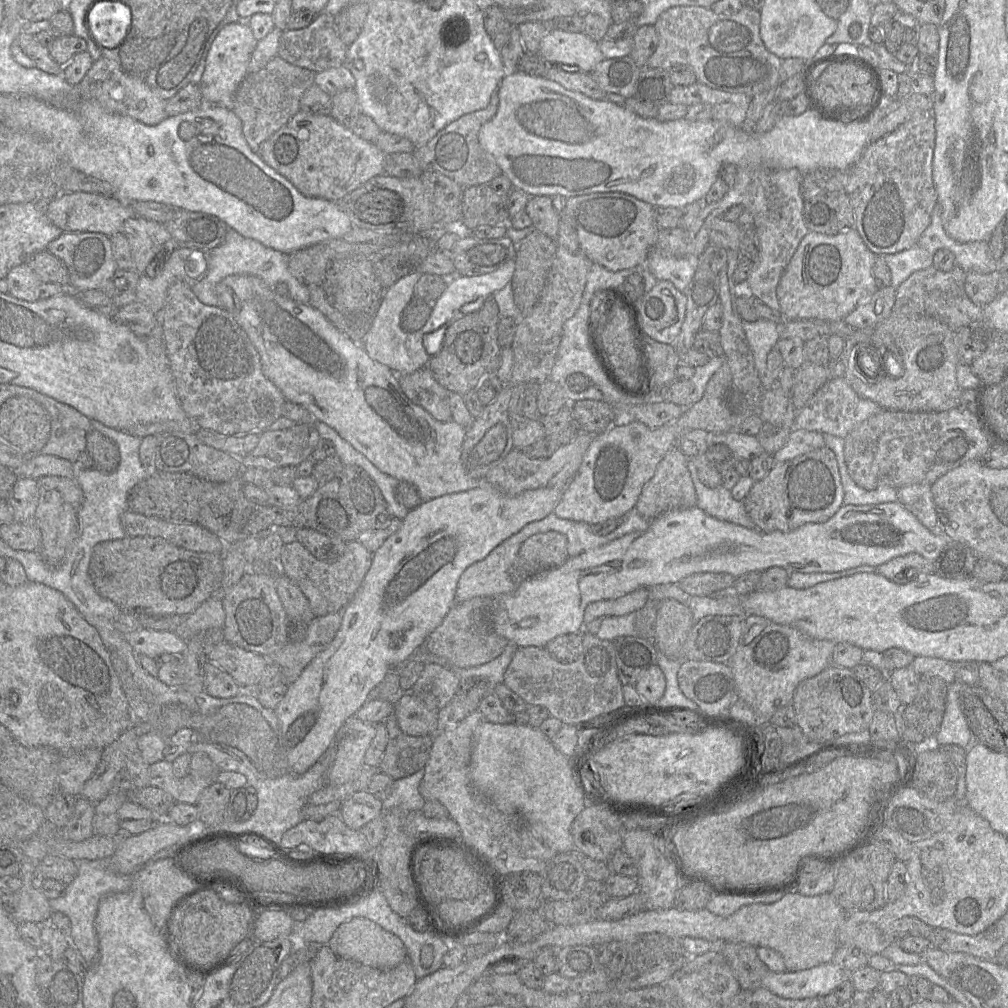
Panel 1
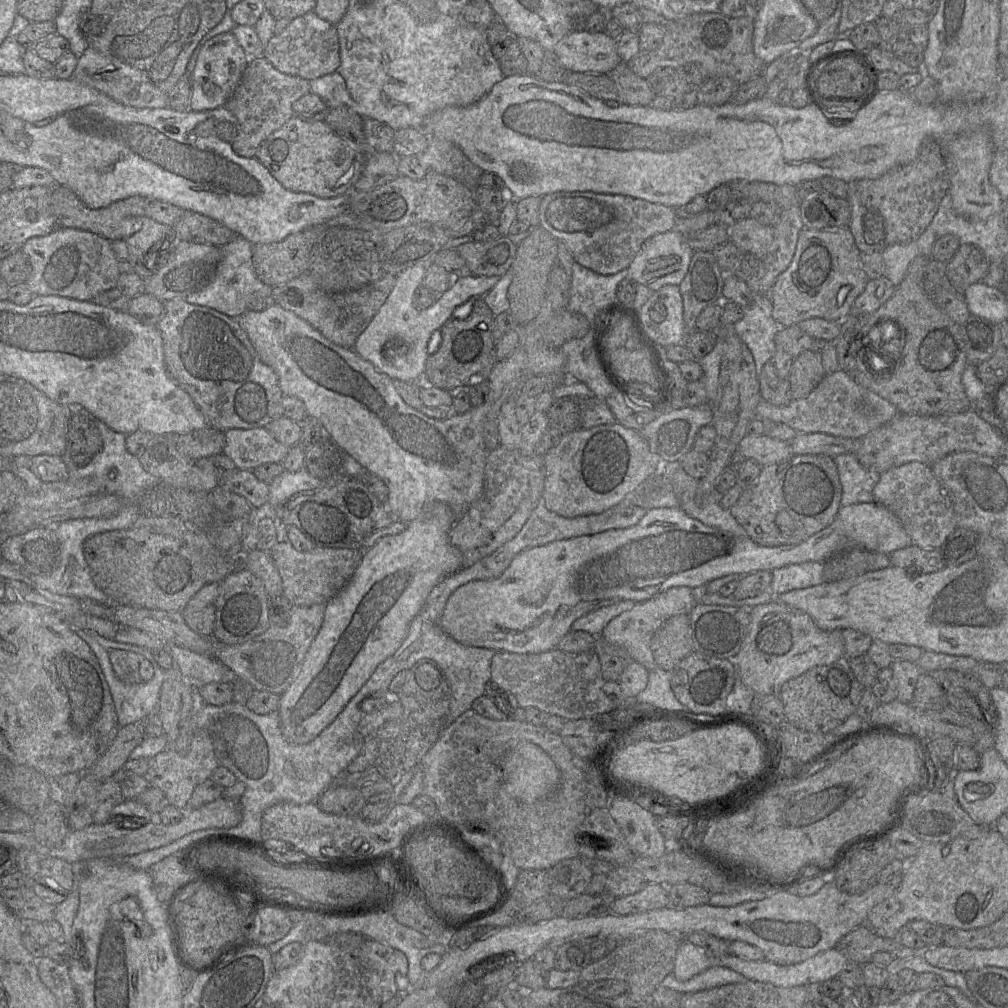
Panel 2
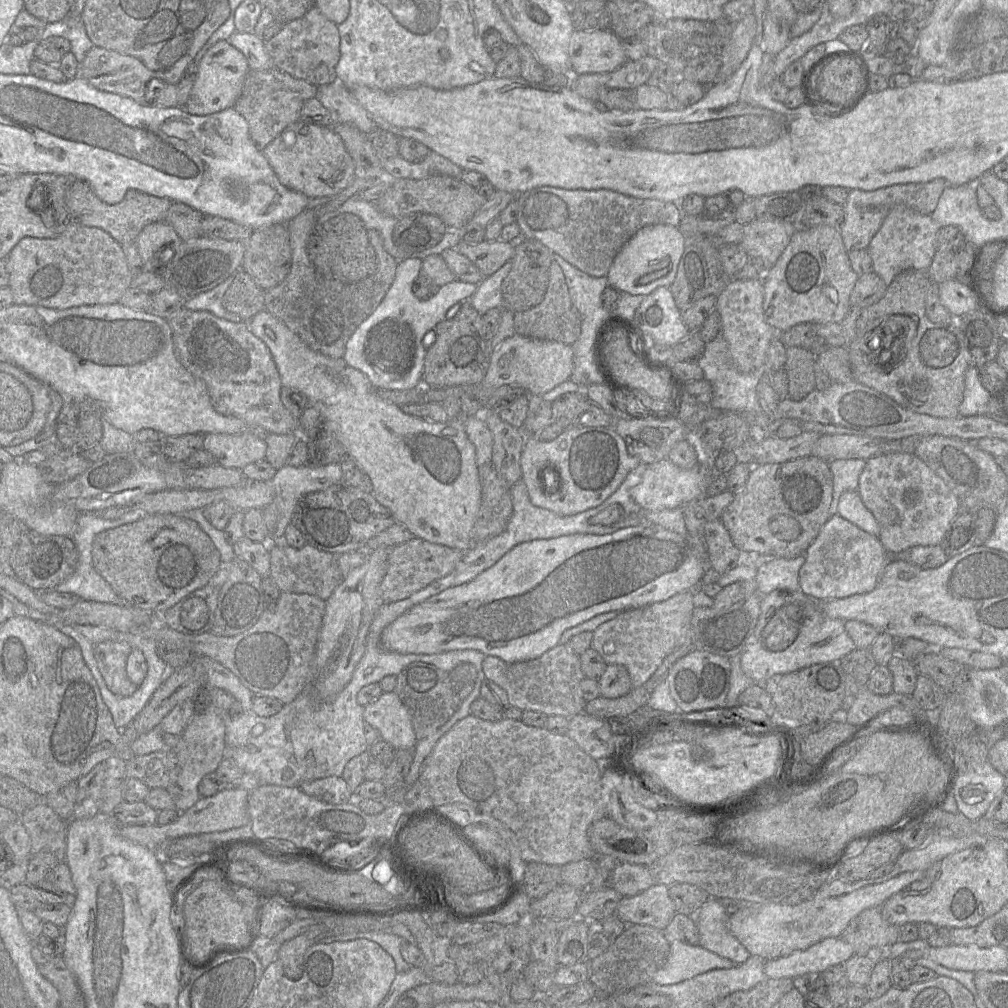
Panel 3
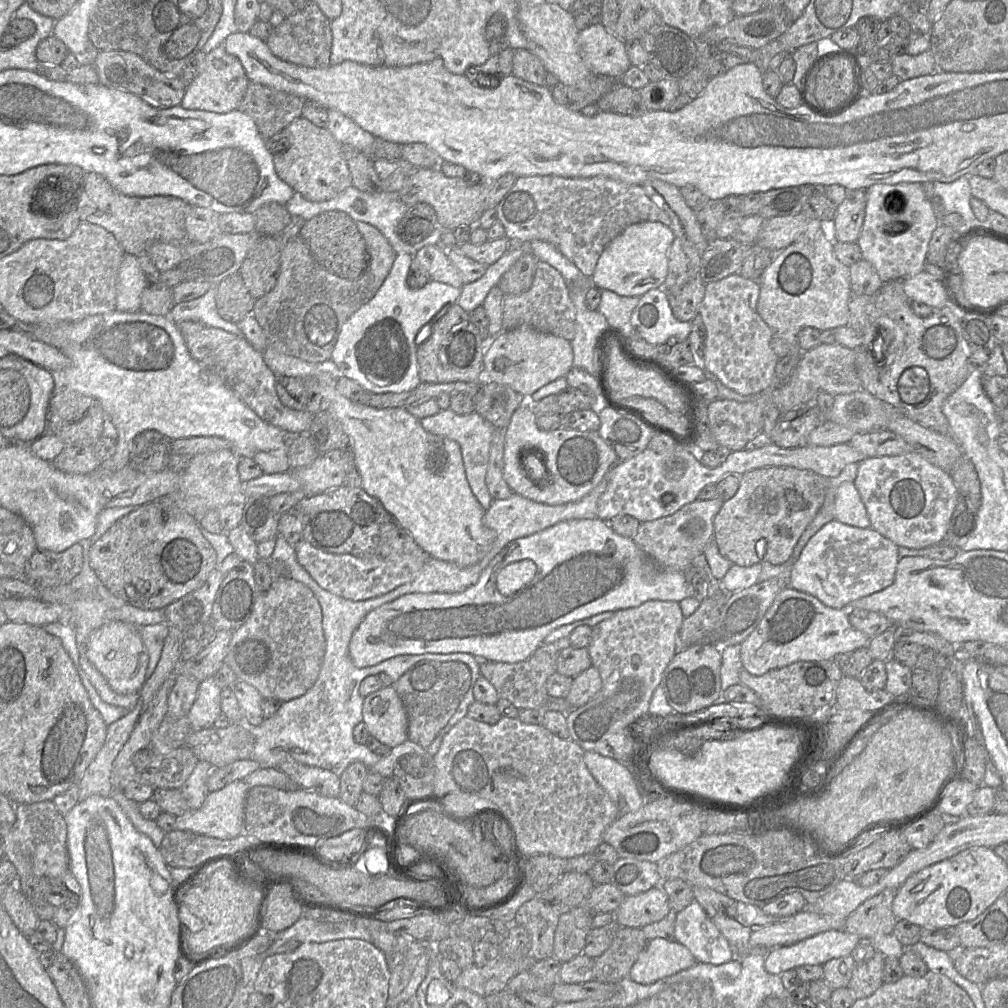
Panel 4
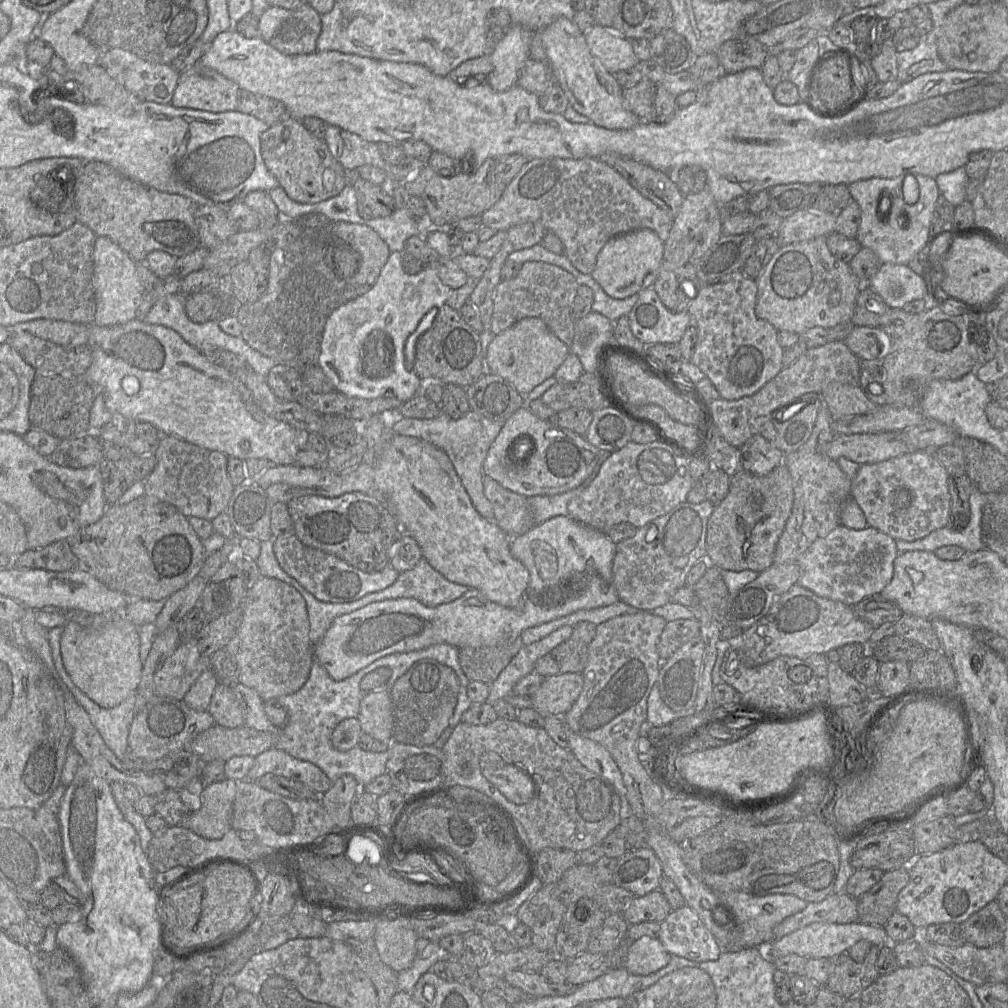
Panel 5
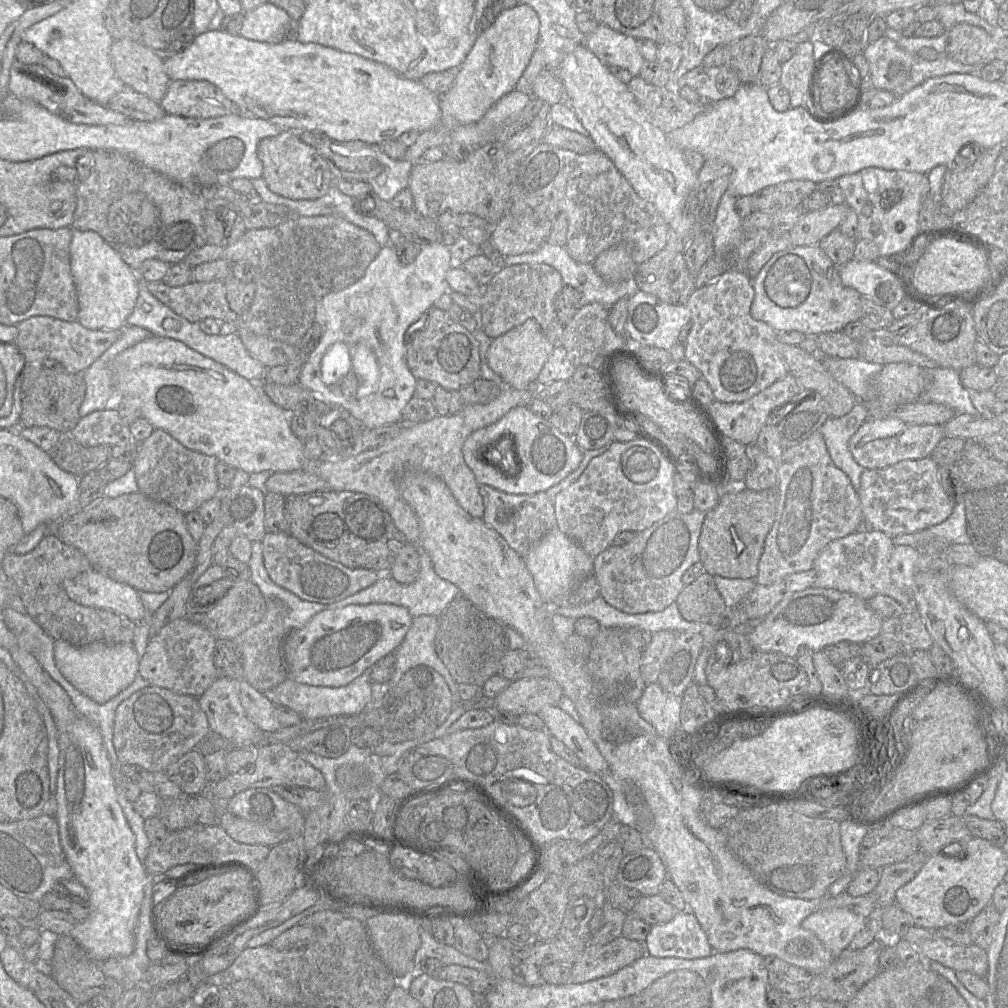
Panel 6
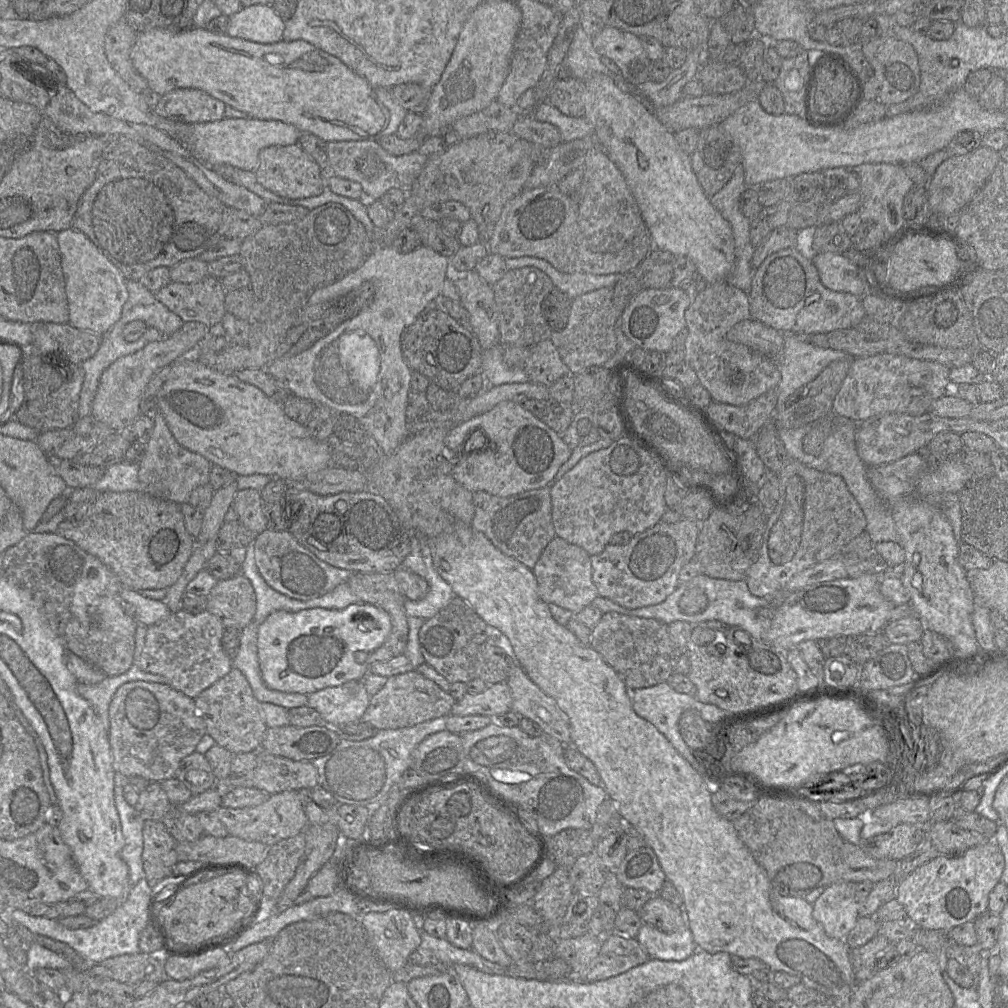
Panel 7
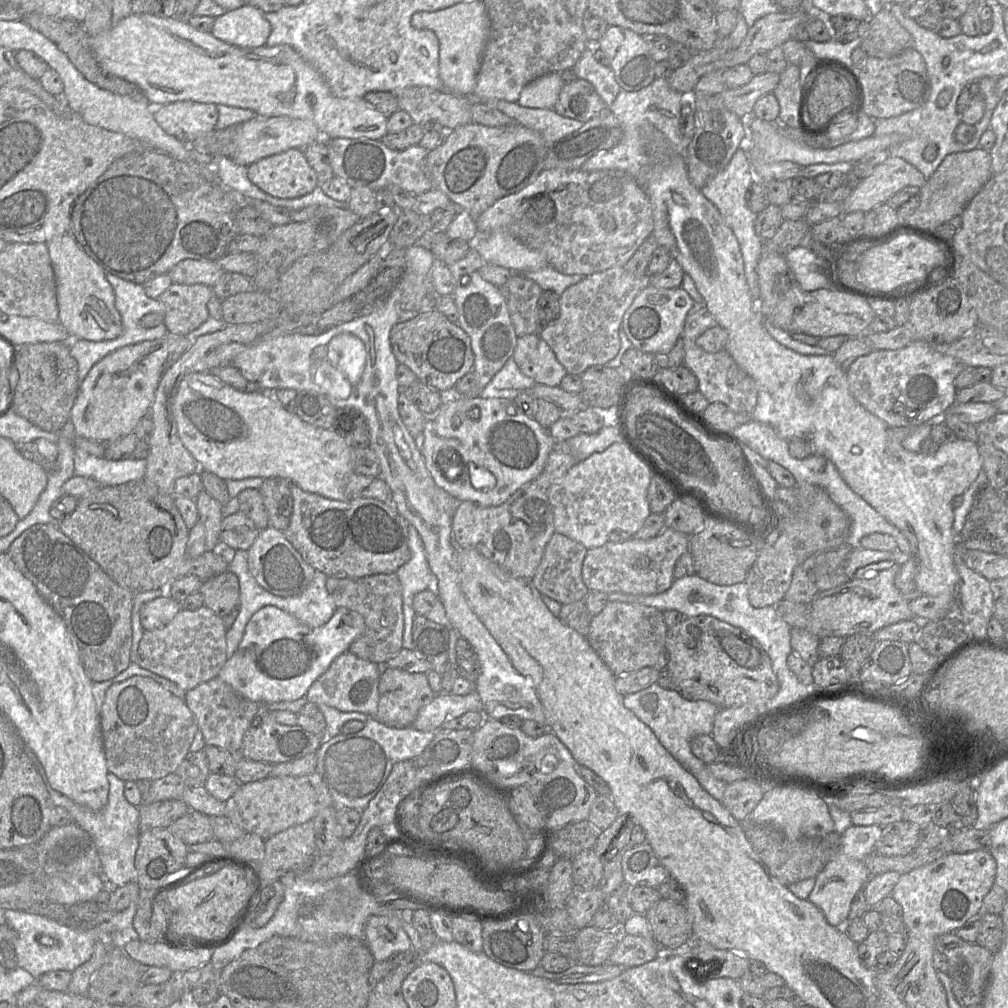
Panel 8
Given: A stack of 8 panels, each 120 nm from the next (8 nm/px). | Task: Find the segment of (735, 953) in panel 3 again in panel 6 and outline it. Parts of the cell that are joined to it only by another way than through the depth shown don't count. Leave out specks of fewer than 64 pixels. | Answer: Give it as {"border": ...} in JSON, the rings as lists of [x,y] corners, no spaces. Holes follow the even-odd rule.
{"border":[[[689,910],[679,911],[669,922],[652,925],[644,941],[648,955],[697,959],[714,951],[695,915]]]}

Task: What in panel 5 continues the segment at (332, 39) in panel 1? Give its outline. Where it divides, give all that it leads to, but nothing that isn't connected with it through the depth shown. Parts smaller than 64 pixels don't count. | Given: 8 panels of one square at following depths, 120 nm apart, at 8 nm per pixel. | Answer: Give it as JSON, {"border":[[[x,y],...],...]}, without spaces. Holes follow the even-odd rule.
{"border":[[[307,3],[291,11],[269,43],[285,55],[311,54],[317,51],[321,29],[321,14]]]}

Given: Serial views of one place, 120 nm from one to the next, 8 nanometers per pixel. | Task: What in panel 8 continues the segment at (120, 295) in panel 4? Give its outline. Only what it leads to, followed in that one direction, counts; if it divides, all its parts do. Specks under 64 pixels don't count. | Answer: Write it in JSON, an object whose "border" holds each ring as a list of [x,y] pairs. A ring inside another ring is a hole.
{"border":[[[70,232],[46,244],[55,274],[59,323],[75,339],[100,341],[121,335],[121,315],[115,307],[115,293],[103,268],[85,253]]]}

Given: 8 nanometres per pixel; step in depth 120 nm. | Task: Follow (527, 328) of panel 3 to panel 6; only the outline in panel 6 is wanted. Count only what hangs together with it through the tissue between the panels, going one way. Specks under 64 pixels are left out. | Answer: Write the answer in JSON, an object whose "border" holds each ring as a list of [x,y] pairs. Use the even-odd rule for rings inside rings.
{"border":[[[547,264],[506,266],[493,277],[488,285],[482,286],[482,307],[478,312],[479,327],[488,337],[495,339],[533,318],[538,322],[546,338],[554,346],[560,346],[564,326],[557,320],[554,300],[564,285],[561,274]]]}

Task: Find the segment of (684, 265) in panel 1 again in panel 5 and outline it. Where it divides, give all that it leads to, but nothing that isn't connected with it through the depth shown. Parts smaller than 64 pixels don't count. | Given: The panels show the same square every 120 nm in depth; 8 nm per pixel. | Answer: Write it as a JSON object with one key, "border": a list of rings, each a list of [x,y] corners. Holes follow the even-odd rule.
{"border":[[[647,228],[617,235],[601,249],[590,275],[610,297],[630,297],[653,285],[663,264],[664,244],[654,231]]]}

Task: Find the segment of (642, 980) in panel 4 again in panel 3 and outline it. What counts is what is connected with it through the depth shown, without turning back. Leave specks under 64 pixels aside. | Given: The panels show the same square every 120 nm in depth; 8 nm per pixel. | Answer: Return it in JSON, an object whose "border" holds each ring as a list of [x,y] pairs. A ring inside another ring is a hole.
{"border":[[[670,942],[667,961],[653,976],[652,983],[671,985],[712,969],[731,968],[736,964],[700,945]]]}

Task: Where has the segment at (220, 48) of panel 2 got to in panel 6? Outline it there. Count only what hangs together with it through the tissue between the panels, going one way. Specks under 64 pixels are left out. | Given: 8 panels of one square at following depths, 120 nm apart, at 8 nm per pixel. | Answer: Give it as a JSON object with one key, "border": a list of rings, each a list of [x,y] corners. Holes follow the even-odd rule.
{"border":[[[204,80],[171,81],[159,104],[165,114],[195,119],[229,115],[235,107],[218,87]]]}

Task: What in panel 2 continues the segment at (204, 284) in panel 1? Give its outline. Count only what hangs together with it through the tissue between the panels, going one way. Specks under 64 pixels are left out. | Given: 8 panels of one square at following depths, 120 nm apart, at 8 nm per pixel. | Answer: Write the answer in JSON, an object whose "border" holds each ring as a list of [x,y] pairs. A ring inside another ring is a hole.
{"border":[[[241,236],[221,247],[221,261],[215,280],[202,290],[190,294],[185,300],[189,304],[212,308],[231,318],[240,318],[249,310],[252,301],[268,300],[270,306],[275,304],[272,298],[273,287],[262,282],[256,275],[252,263],[253,244]]]}

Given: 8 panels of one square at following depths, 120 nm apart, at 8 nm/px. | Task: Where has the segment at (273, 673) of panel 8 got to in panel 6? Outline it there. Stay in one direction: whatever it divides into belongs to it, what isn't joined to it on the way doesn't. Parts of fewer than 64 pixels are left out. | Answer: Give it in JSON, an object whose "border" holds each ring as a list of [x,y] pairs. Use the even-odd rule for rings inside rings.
{"border":[[[352,604],[321,611],[304,627],[291,630],[284,641],[288,678],[311,686],[345,686],[379,659],[395,652],[411,623],[407,608],[394,604]]]}

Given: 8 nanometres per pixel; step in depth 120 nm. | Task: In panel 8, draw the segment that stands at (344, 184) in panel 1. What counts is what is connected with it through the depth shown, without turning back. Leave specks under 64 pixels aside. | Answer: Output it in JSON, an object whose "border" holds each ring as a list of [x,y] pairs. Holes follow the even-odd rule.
{"border":[[[300,149],[274,154],[249,165],[247,177],[263,192],[280,199],[299,198],[321,186]]]}

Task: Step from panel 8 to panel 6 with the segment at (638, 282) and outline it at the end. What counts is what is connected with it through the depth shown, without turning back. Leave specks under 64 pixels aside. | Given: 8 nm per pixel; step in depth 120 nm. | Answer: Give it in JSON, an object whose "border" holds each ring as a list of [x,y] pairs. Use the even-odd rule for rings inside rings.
{"border":[[[594,302],[583,305],[564,327],[561,345],[575,367],[590,365],[598,356],[605,340],[609,309]]]}

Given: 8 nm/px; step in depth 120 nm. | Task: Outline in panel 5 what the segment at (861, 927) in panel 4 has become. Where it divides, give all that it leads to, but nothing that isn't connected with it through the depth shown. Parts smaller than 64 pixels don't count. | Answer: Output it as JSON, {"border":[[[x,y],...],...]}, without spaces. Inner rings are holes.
{"border":[[[909,867],[885,871],[881,879],[857,903],[858,921],[884,926],[896,911],[899,892],[909,881]]]}

